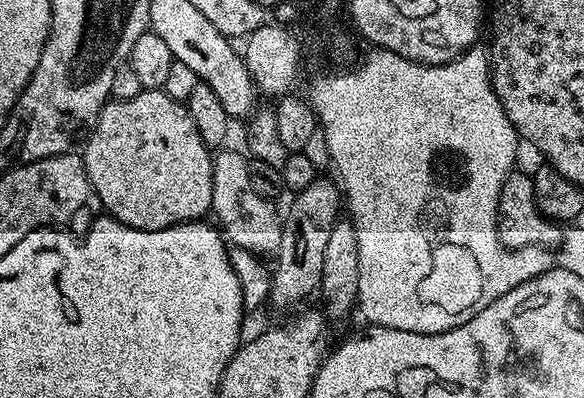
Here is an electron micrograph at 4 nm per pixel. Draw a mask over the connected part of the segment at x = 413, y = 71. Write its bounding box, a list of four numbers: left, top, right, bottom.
[315,46,553,336]

